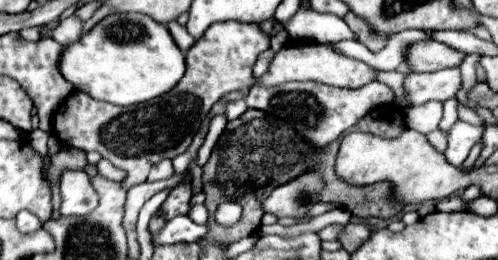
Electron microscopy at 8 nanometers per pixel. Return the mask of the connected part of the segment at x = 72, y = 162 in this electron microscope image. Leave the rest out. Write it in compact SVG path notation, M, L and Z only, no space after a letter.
M62 148L58 154L54 154L50 158L50 184L52 184L52 206L54 210L60 208L60 190L58 190L58 182L60 182L60 172L64 168L72 168L72 170L82 170L86 166L86 154L82 150L76 148Z

